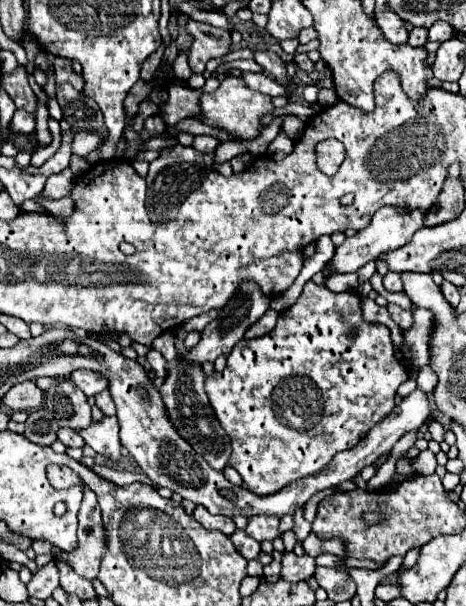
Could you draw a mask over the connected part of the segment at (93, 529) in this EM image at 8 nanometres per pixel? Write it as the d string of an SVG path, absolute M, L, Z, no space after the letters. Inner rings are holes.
M86 491L78 513L78 549L74 553L60 553L58 557L68 561L72 569L86 579L96 579L100 569L100 557L104 549L104 525L94 493Z

